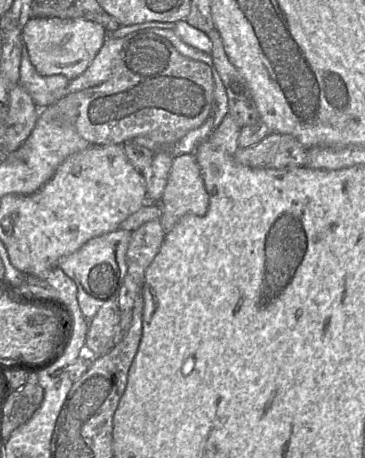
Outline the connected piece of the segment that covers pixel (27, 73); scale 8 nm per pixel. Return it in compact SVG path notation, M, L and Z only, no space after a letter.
M23 42L19 70L18 84L31 96L39 109L45 109L66 96L65 89L70 79L64 79L64 75L51 75L50 77L39 74L31 63Z

